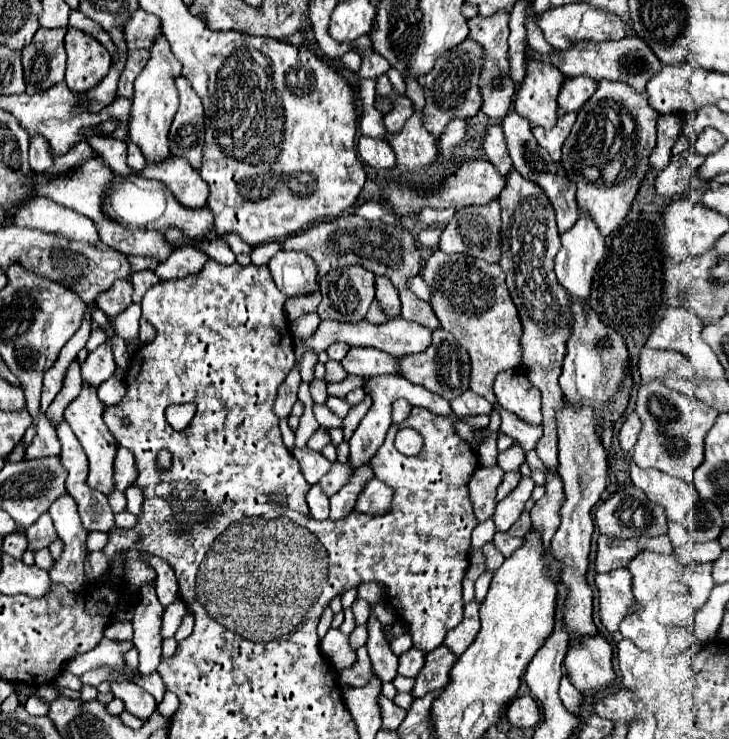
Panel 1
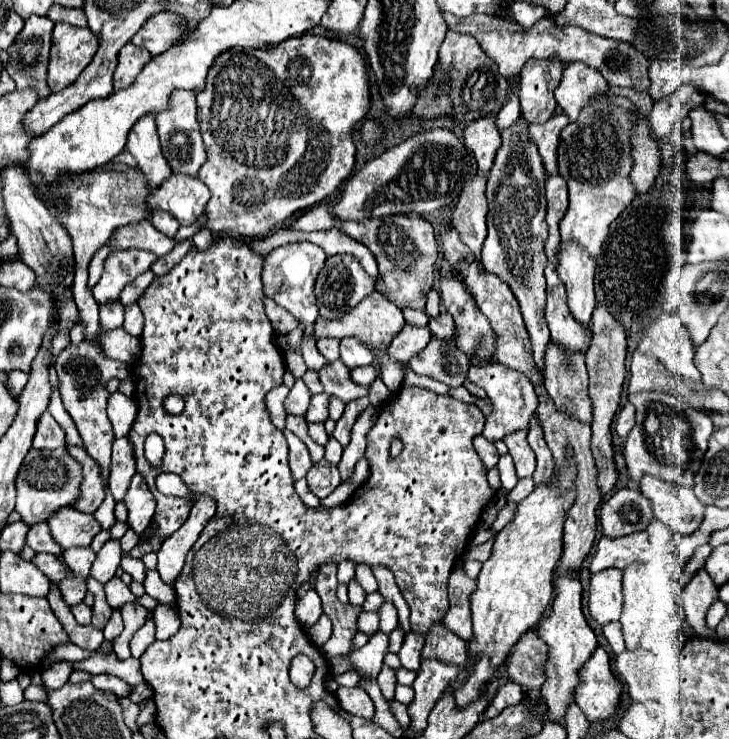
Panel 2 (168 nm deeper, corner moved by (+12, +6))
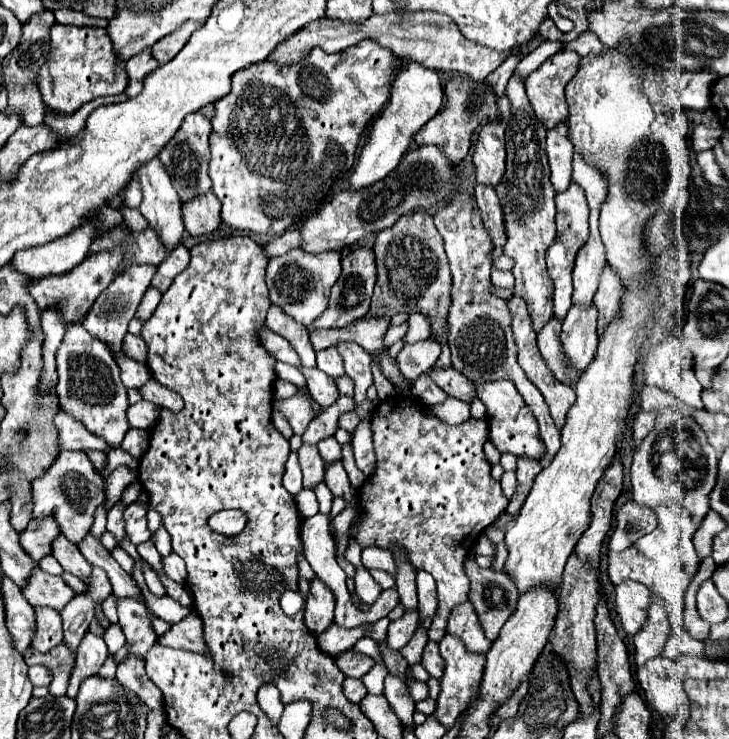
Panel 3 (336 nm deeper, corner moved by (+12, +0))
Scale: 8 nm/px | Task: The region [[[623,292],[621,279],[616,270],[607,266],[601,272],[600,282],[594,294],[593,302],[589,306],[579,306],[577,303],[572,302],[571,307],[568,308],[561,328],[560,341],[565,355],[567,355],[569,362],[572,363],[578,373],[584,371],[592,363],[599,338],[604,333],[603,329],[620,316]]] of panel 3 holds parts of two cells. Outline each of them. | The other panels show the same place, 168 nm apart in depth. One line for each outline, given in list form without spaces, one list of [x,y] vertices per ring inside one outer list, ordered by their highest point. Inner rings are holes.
[[[604,267],[600,282],[593,297],[597,307],[597,336],[601,338],[608,327],[621,314],[621,297],[624,289],[621,279],[612,267]]]
[[[572,302],[563,320],[560,341],[565,355],[578,373],[592,363],[599,342],[595,302],[589,306]]]

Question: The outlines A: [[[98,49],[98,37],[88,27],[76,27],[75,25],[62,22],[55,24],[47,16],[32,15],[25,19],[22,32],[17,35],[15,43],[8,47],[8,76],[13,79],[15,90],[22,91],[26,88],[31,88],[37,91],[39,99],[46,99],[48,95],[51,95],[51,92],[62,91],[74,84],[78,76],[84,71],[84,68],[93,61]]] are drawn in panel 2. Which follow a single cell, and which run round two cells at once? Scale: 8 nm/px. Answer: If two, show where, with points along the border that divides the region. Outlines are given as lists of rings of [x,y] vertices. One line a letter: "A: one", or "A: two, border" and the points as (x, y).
A: two, border (55, 24), (51, 33), (51, 47), (48, 53), (46, 70), (47, 87), (51, 91)

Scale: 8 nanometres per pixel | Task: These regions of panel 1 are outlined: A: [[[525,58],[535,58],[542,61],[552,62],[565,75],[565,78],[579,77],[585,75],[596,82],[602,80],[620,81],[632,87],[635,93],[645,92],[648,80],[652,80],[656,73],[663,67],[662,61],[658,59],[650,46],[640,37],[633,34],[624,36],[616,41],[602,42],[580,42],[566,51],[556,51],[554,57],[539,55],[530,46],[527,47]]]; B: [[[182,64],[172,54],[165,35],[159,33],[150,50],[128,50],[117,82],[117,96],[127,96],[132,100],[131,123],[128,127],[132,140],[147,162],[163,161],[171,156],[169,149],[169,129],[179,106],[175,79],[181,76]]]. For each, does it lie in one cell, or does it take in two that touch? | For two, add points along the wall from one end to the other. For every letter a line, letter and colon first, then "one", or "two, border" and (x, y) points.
A: one
B: two, border (149, 50), (143, 67), (133, 81), (131, 98)

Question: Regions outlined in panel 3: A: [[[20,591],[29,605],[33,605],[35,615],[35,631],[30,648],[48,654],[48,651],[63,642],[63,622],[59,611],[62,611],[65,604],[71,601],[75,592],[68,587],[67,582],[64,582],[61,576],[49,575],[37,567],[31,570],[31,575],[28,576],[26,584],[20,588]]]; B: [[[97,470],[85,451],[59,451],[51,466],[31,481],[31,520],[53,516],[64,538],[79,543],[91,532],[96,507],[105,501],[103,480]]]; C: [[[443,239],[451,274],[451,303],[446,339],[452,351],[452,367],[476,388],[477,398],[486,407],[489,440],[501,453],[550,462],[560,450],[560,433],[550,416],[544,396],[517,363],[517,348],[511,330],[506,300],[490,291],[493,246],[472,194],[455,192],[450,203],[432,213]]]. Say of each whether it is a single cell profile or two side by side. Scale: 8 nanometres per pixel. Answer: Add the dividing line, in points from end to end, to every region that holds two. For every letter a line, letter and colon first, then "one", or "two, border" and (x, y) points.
A: two, border (33, 606), (45, 606), (58, 611)
B: one
C: two, border (473, 382), (507, 378), (513, 383), (537, 423), (539, 438), (544, 446), (542, 459)

